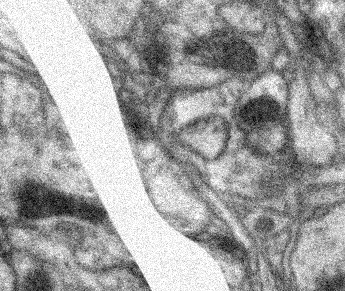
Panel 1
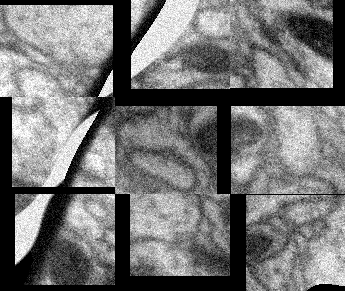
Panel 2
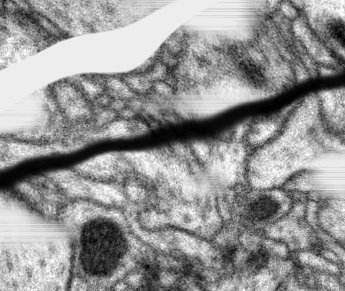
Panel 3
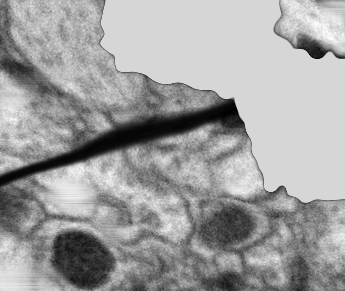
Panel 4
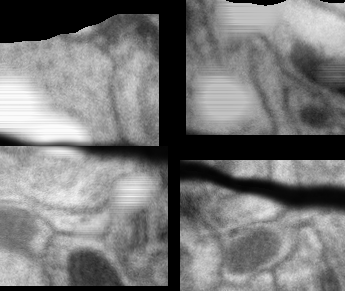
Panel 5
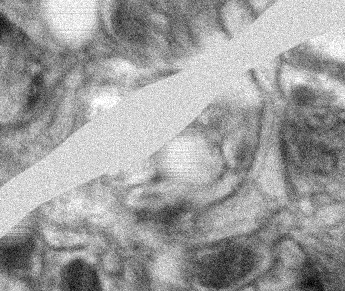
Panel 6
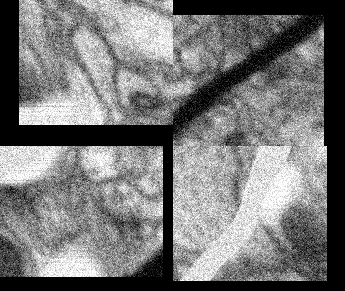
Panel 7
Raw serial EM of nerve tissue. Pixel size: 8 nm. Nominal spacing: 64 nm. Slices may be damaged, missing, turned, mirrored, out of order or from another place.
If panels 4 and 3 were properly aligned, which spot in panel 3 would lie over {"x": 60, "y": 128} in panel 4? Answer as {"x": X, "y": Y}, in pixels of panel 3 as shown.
{"x": 77, "y": 108}

